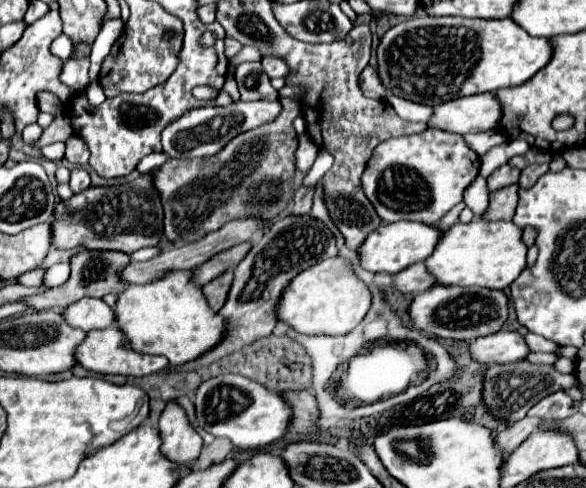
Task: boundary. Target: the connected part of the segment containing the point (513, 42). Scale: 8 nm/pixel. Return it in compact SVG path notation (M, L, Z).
M424 16L408 18L384 34L378 46L378 76L392 94L412 102L438 106L462 96L520 86L550 60L550 38L530 36L512 18L484 20Z

